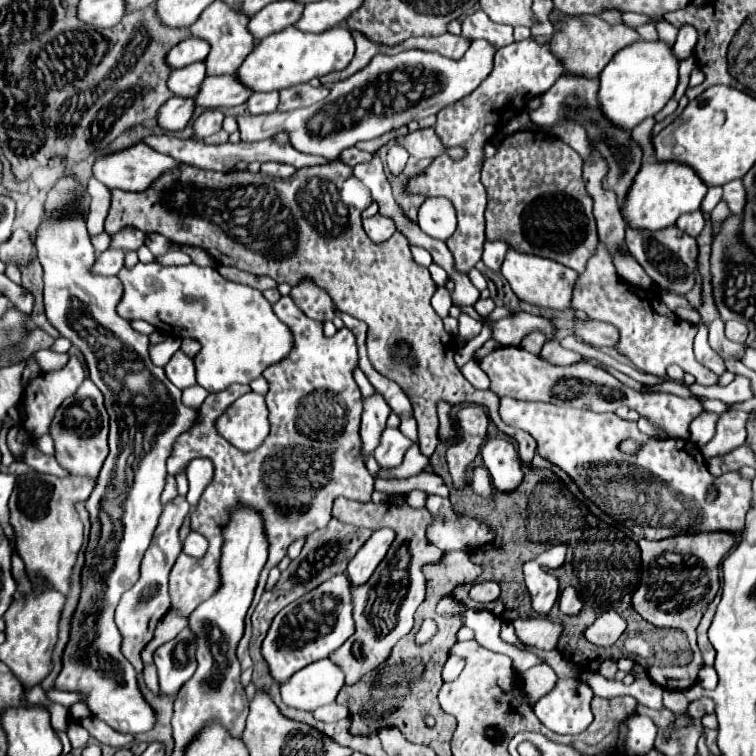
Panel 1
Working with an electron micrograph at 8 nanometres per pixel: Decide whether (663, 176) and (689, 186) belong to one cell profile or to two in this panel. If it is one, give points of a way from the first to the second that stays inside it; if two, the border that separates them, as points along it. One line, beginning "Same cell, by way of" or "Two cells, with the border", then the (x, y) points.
Same cell, by way of (676, 188)

